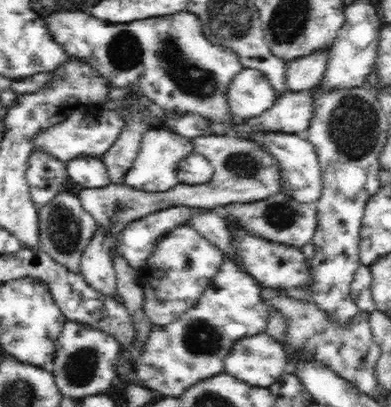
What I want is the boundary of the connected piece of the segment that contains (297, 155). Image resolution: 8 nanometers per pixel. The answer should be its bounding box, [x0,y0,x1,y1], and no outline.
[253,132,326,203]

